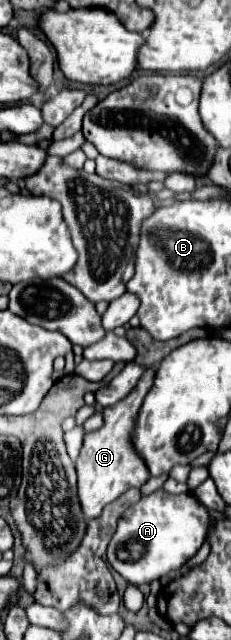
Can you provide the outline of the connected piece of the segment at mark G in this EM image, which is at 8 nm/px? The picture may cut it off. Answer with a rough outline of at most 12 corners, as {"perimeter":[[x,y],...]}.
{"perimeter":[[153,369],[85,433],[75,461],[85,519],[151,477],[131,445]]}

